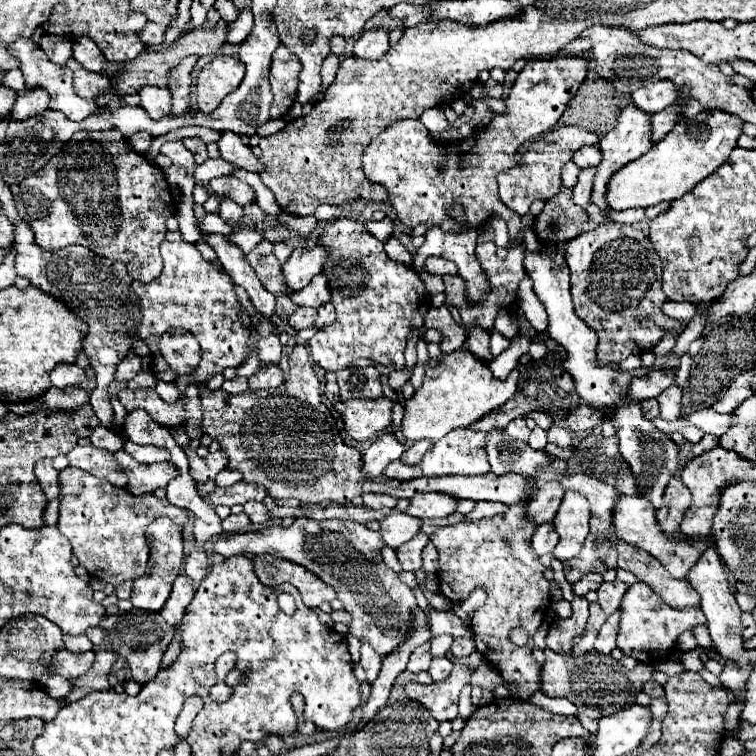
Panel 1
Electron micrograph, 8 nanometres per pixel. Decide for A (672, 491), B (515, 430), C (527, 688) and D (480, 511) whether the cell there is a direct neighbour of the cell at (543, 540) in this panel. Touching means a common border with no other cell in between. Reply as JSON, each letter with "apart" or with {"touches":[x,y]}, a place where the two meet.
{"A":"apart","B":"apart","C":{"touches":[531,542]},"D":"apart"}

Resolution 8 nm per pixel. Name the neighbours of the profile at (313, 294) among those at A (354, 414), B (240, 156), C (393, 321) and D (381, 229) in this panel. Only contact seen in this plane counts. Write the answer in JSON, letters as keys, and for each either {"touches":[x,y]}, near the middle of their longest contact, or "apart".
{"A":"apart","B":"apart","C":{"touches":[328,285]},"D":"apart"}

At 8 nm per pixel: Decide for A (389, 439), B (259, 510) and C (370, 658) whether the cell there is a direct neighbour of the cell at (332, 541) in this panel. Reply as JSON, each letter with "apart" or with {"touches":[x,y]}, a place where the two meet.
{"A":"apart","B":{"touches":[261,523]},"C":{"touches":[372,647]}}

